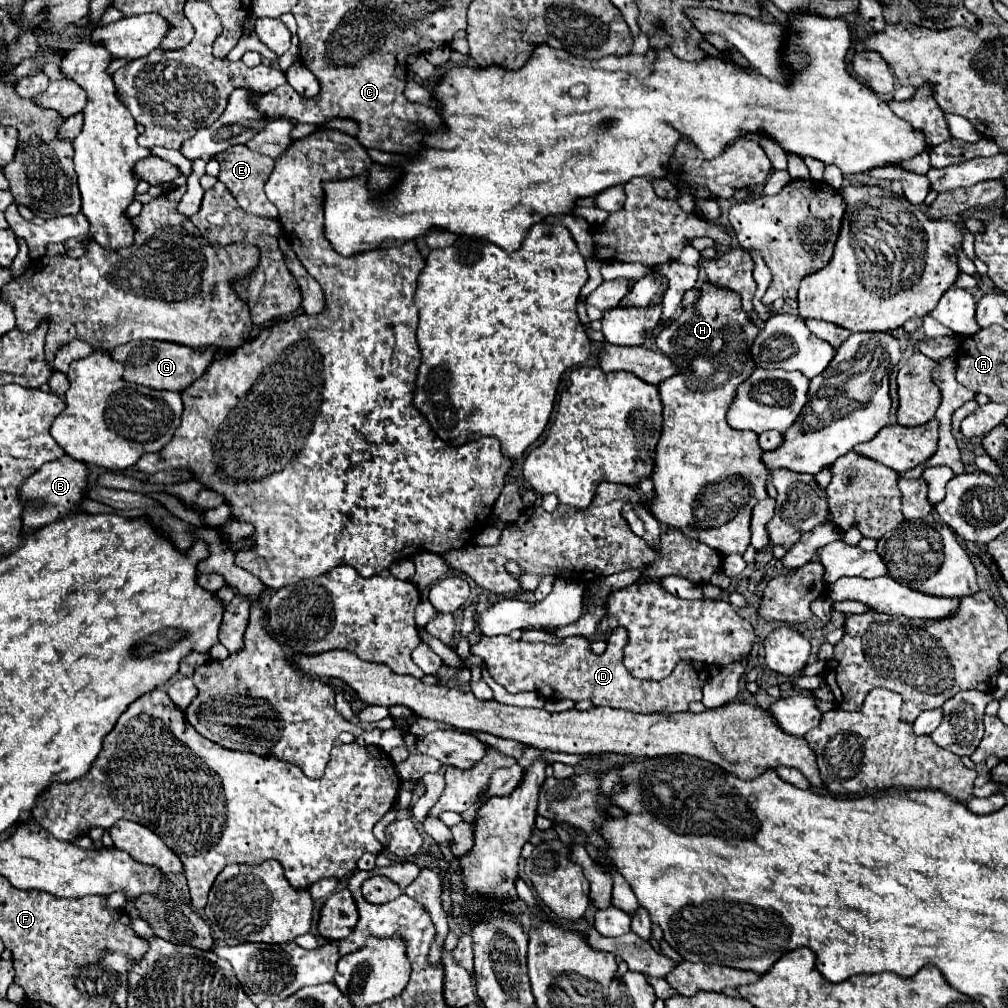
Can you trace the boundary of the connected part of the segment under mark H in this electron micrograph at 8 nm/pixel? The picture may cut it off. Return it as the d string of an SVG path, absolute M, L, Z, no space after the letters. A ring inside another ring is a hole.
M705 282L695 306L683 310L677 320L667 322L657 336L657 348L671 358L677 366L677 374L659 384L663 432L657 444L657 472L651 478L657 500L651 502L649 508L659 522L677 526L685 536L719 550L723 556L745 554L751 538L751 510L757 502L767 498L765 486L771 474L761 458L765 450L759 446L757 434L749 430L735 430L727 424L727 410L737 396L737 388L747 382L755 370L751 344L757 334L759 328L741 308L739 294Z

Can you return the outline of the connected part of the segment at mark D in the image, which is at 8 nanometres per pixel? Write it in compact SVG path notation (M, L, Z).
M615 628L613 636L607 642L607 650L603 654L595 654L591 650L591 642L583 636L569 636L563 638L561 644L547 644L547 642L535 642L527 644L521 640L511 640L509 636L481 636L477 644L471 646L471 654L483 656L487 662L487 670L493 676L497 684L501 684L509 694L517 692L537 692L545 700L569 699L573 702L579 700L591 700L595 706L611 706L621 710L633 710L633 712L685 712L689 702L701 700L701 688L709 680L709 672L705 666L693 664L693 662L679 662L671 676L663 680L639 680L631 676L623 664L623 648L629 642L629 634L625 628Z

